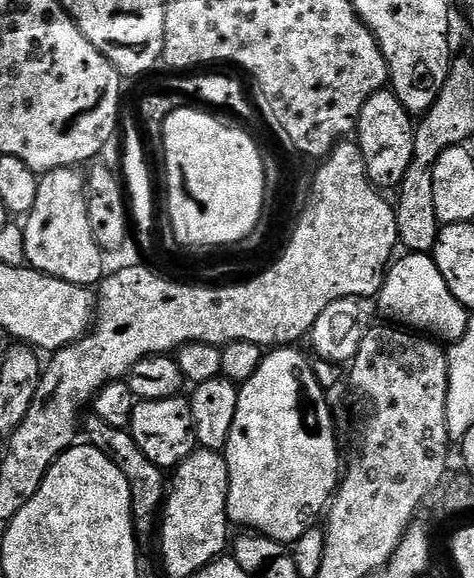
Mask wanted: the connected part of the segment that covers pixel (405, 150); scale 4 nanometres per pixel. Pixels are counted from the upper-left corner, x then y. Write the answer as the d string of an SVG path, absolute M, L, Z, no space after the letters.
M393 91L377 92L372 94L372 98L368 98L368 102L364 102L364 110L360 110L356 129L356 143L362 151L368 178L375 188L397 189L408 170L408 162L412 162L415 127L410 112L402 105L400 98L394 96Z

